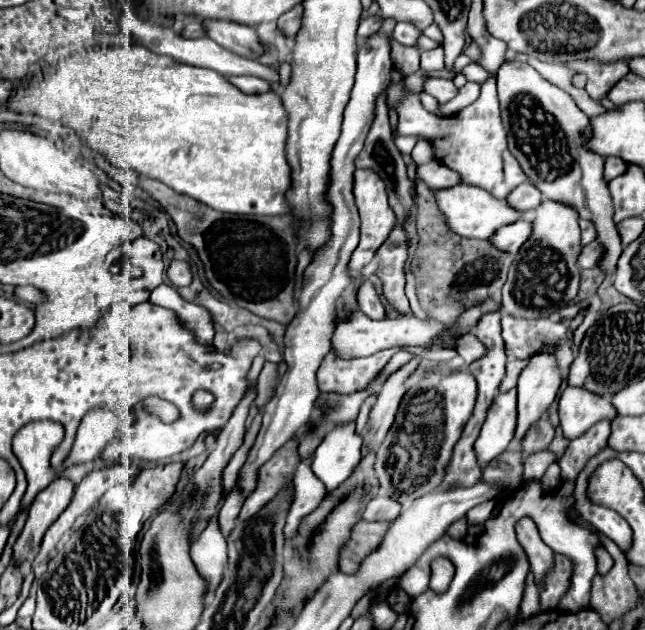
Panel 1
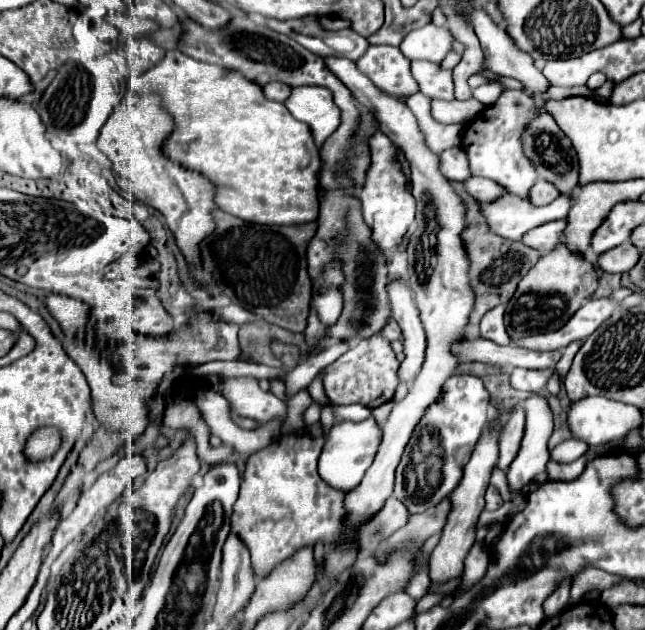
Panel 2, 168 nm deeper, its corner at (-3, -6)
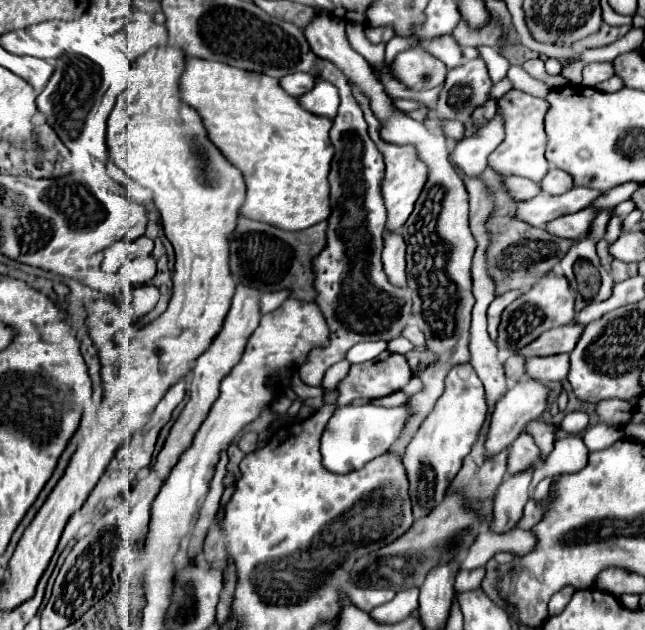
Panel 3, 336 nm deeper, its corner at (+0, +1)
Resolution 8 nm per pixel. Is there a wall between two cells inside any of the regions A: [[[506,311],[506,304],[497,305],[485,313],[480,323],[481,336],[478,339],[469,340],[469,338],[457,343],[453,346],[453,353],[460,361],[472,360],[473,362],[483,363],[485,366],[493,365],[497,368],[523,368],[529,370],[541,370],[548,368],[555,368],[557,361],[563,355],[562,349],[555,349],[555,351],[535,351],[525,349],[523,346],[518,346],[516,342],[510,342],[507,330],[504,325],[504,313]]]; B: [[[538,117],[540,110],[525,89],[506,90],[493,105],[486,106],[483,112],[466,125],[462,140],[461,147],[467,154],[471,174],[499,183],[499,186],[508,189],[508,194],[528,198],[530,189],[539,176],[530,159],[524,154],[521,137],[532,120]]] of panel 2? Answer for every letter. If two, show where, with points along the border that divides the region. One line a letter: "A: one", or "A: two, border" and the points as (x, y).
A: two, border (480, 337), (501, 345), (509, 343)
B: one

